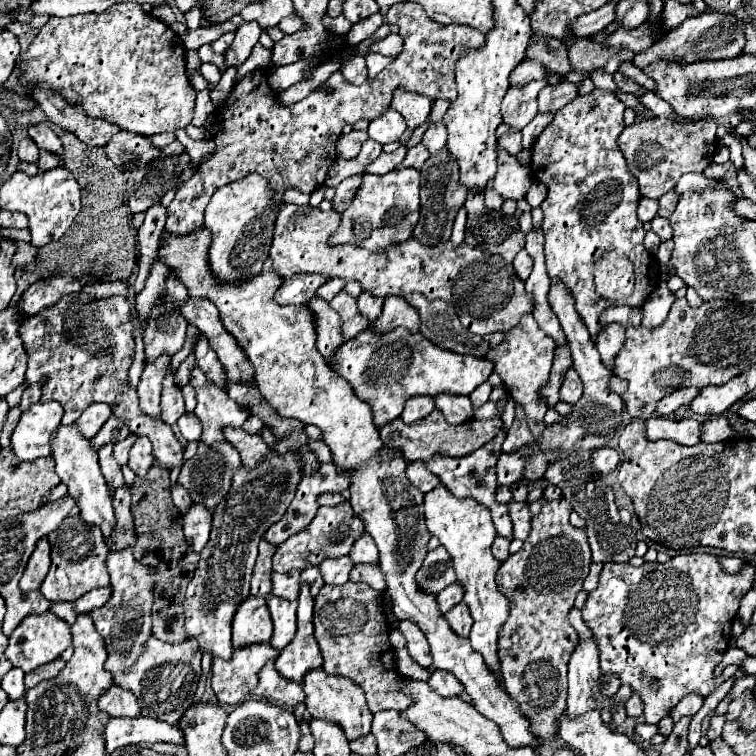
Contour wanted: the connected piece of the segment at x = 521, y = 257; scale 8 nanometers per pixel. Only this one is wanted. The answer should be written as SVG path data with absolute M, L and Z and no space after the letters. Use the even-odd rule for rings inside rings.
M525 249L519 251L519 255L517 255L515 261L513 261L513 267L515 267L517 275L519 275L523 281L527 281L529 273L531 273L531 269L533 269L533 259L529 257L529 253L527 253Z

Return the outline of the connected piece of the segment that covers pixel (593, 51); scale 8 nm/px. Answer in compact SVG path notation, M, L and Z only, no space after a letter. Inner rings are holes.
M581 39L579 47L571 49L571 65L577 71L587 71L587 73L591 73L595 67L603 67L607 73L615 73L619 65L631 61L631 57L635 55L629 49L593 45L587 39Z

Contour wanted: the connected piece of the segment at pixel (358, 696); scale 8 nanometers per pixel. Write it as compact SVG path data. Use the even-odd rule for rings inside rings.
M313 669L311 673L307 673L307 677L303 677L303 691L307 695L305 699L307 711L317 719L325 719L341 725L349 741L355 741L371 731L373 715L367 709L363 689L359 689L359 685L355 685L353 681L347 681L345 677L339 675L323 673L323 669Z

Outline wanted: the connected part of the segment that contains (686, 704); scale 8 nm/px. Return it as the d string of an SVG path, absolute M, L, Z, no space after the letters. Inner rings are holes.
M699 695L683 697L683 701L679 701L679 705L673 709L673 723L677 723L685 715L693 717L701 709L701 705L703 705L703 699L699 699Z

